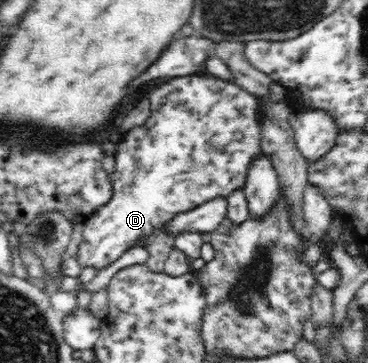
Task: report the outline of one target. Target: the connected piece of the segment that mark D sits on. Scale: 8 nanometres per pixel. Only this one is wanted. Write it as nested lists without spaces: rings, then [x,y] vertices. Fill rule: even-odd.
[[[208,72],[191,74],[191,76],[171,77],[169,81],[163,83],[159,88],[151,90],[151,92],[147,94],[147,98],[149,98],[150,116],[146,122],[140,127],[135,127],[129,132],[126,132],[121,136],[121,140],[116,142],[116,151],[113,155],[116,169],[113,173],[108,174],[109,179],[111,179],[111,187],[113,187],[111,200],[109,200],[107,204],[103,204],[101,208],[97,208],[84,222],[82,241],[80,242],[79,250],[75,256],[79,266],[82,266],[82,268],[85,268],[85,266],[93,266],[95,270],[101,270],[101,268],[105,268],[105,266],[109,266],[109,264],[113,264],[115,260],[121,258],[127,250],[137,246],[139,242],[142,242],[143,248],[149,252],[146,265],[153,272],[164,272],[163,266],[165,266],[165,260],[169,258],[169,252],[173,250],[175,240],[175,237],[169,234],[169,231],[165,229],[165,224],[167,224],[175,214],[189,212],[189,210],[201,206],[201,204],[208,200],[213,200],[213,198],[217,197],[226,197],[235,190],[242,190],[245,186],[245,182],[247,182],[249,166],[251,166],[252,161],[261,154],[260,142],[262,126],[260,122],[259,105],[253,95],[244,91],[235,82],[227,82]]]

